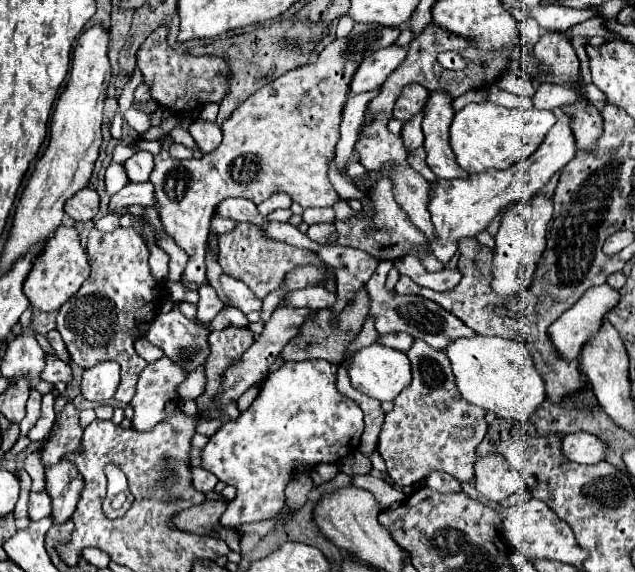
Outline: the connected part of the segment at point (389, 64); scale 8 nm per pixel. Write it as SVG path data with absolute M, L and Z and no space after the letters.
M394 45L374 51L358 65L350 81L350 91L364 93L364 91L374 91L382 87L386 77L404 61L404 57L406 57L406 49L394 47Z

